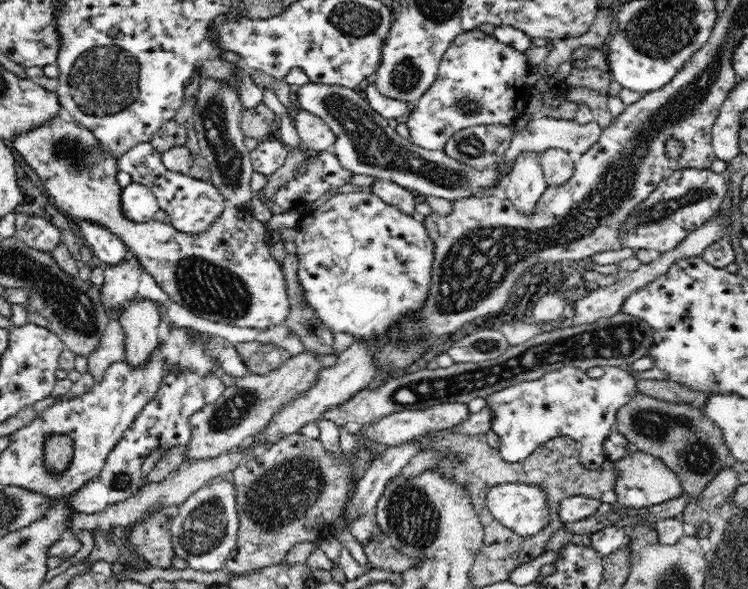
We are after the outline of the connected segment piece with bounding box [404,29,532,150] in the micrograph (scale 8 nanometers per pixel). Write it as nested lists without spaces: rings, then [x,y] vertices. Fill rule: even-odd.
[[[476,29],[463,32],[446,50],[433,86],[411,106],[410,113],[404,118],[410,140],[426,150],[444,150],[446,141],[458,130],[478,124],[512,124],[523,116],[530,98],[531,88],[526,85],[532,73],[530,66],[524,53],[504,45],[495,37]]]

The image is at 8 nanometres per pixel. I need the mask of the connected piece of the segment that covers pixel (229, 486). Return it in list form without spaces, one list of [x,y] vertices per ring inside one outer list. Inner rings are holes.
[[[227,475],[203,485],[178,507],[178,514],[171,522],[172,547],[175,555],[190,565],[188,568],[200,572],[223,570],[239,534],[239,508],[235,498],[234,481]]]

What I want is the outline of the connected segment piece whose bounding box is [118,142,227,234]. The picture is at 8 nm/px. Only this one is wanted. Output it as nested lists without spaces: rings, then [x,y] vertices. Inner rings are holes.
[[[140,142],[118,159],[118,171],[130,174],[133,182],[147,186],[157,198],[159,208],[165,210],[170,218],[170,224],[186,234],[202,234],[212,226],[220,214],[224,212],[227,203],[214,183],[197,180],[188,174],[179,174],[164,167],[161,153],[150,142]]]

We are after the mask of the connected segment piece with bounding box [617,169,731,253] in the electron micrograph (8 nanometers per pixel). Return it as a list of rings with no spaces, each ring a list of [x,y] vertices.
[[[683,169],[673,173],[670,178],[665,179],[648,195],[625,219],[620,223],[618,236],[623,248],[632,248],[638,251],[640,248],[646,250],[658,250],[660,253],[676,248],[688,236],[688,233],[698,230],[712,215],[718,212],[728,187],[731,185],[727,173],[715,174],[710,169]]]

